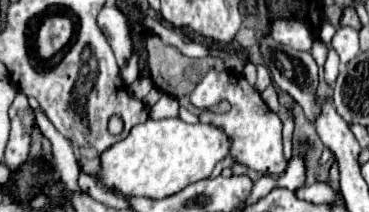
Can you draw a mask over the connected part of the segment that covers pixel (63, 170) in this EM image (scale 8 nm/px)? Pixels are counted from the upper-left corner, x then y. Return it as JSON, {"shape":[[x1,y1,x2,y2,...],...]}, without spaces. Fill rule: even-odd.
{"shape":[[36,110,36,124,38,130,50,140,52,144,52,154,54,154,54,164,60,172,60,180,70,188,70,190,80,190,78,188,78,164,76,164,76,156,74,156,74,148,72,142,68,138,64,138,54,126,52,122]]}

